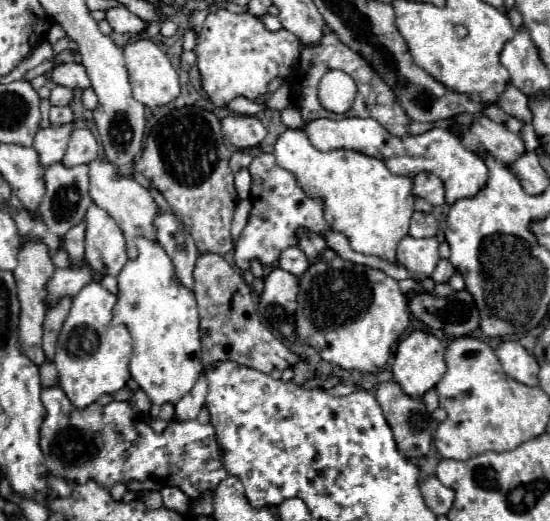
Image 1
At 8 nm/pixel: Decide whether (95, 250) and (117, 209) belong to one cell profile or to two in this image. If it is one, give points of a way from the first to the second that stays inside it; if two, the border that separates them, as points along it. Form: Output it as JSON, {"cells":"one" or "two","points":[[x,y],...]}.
{"cells":"two","points":[[93,202],[98,207],[104,209],[104,211],[107,211],[108,215],[116,221],[118,227],[122,230],[129,258]]}

